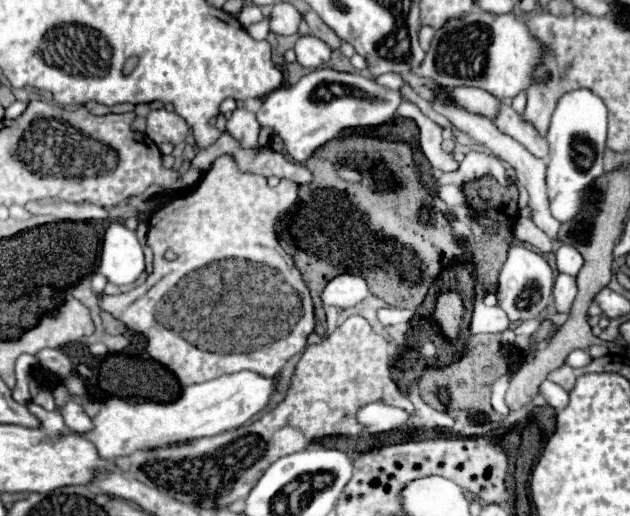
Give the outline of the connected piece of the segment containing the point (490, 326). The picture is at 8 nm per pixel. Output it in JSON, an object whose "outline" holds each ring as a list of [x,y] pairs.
{"outline":[[[475,302],[473,316],[469,324],[471,334],[483,334],[483,332],[503,332],[509,328],[509,318],[499,306],[485,306],[483,302]]]}

